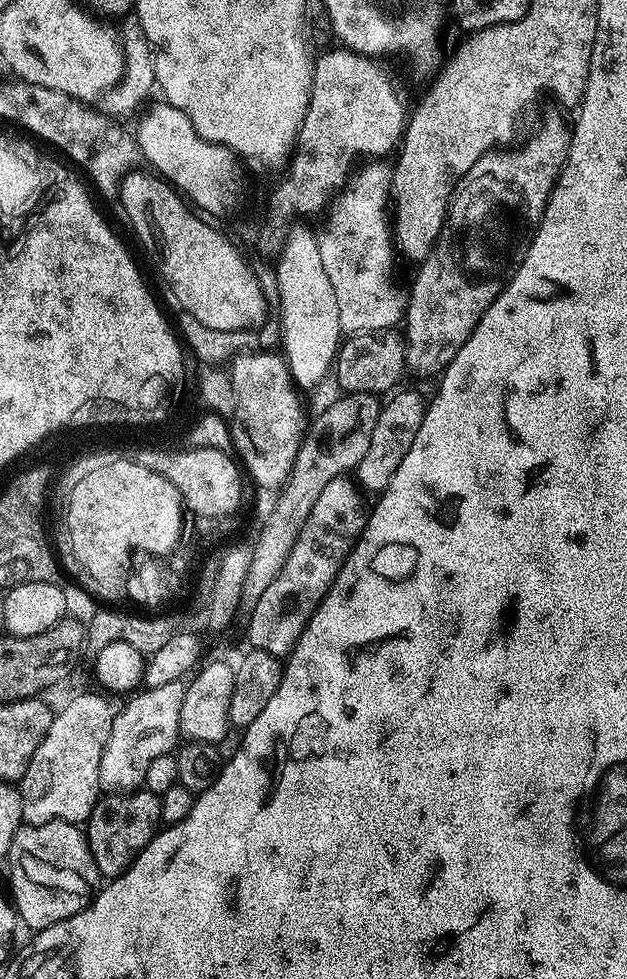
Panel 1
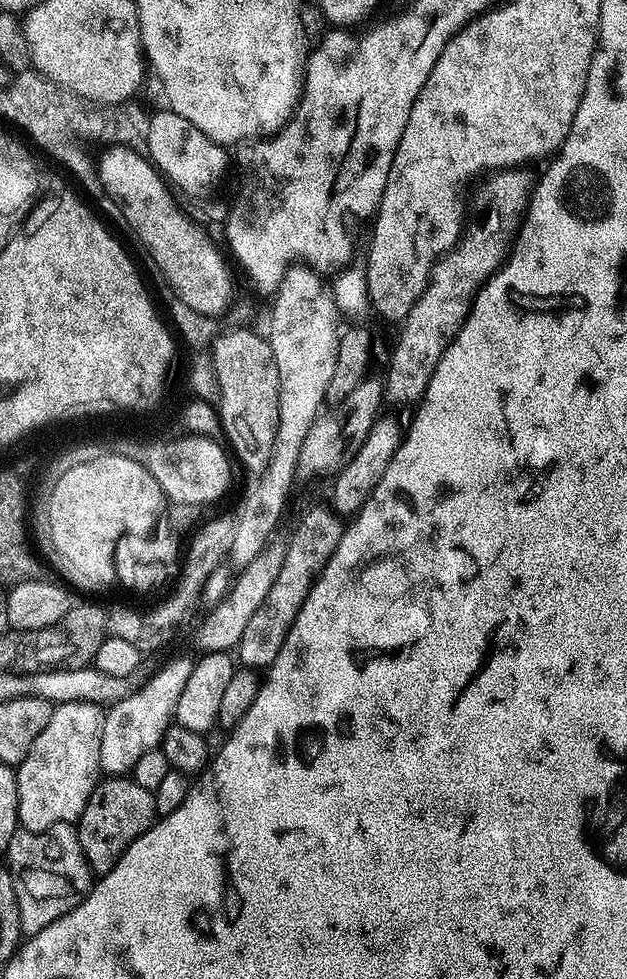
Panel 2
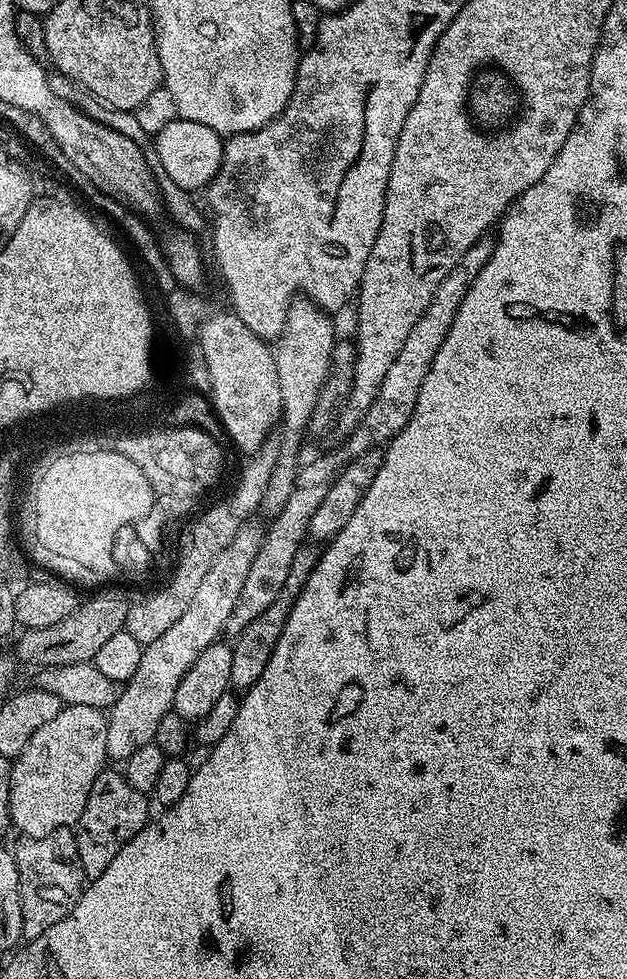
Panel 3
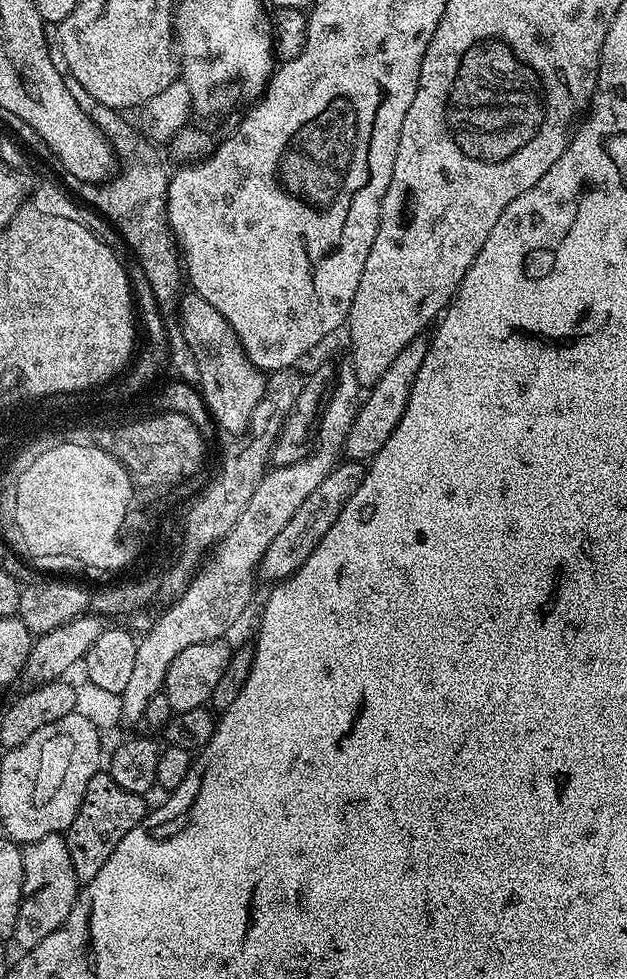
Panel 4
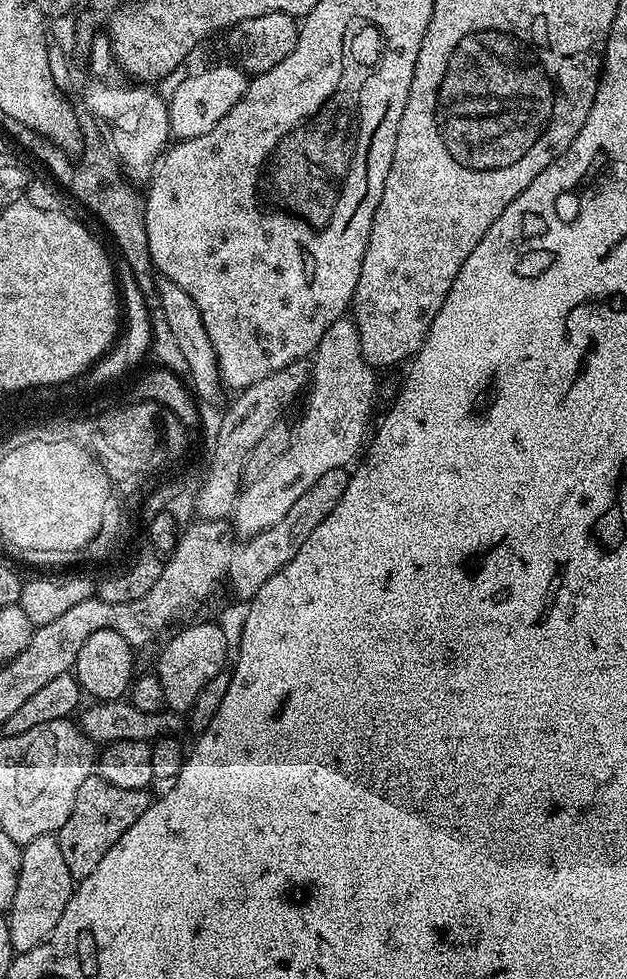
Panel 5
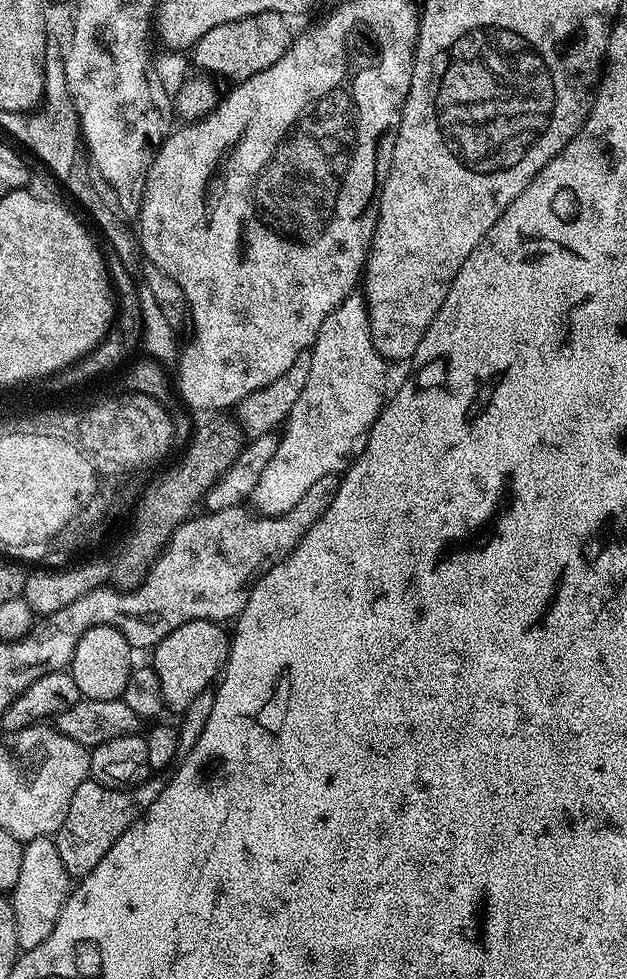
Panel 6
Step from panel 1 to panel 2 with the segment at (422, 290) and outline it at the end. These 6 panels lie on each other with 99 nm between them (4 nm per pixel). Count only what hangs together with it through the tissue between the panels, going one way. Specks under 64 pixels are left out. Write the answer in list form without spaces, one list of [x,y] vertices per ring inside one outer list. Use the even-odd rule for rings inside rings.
[[[500,170],[489,176],[492,177],[472,196],[472,208],[470,204],[470,215],[460,239],[437,260],[428,275],[424,293],[402,321],[404,329],[396,340],[396,349],[388,364],[388,377],[382,380],[389,401],[415,405],[424,399],[424,391],[428,389],[438,362],[466,322],[472,300],[495,272],[504,267],[505,260],[512,253],[512,245],[520,233],[528,202],[532,199],[534,180],[524,170]]]

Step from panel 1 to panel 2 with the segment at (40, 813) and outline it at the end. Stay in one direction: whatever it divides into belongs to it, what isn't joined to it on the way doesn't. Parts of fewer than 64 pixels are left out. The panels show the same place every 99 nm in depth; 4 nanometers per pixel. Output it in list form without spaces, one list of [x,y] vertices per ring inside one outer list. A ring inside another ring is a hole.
[[[57,704],[52,709],[50,722],[46,722],[46,730],[34,738],[34,746],[30,746],[30,754],[16,768],[18,782],[18,814],[19,827],[25,832],[41,832],[55,824],[72,824],[79,821],[82,810],[86,810],[86,802],[95,790],[102,776],[100,767],[100,751],[102,750],[102,726],[105,709],[98,704]]]

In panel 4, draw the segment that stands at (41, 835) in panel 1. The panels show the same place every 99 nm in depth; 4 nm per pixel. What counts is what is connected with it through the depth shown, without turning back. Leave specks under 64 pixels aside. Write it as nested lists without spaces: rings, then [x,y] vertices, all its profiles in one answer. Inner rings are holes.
[[[59,832],[46,834],[46,838],[38,838],[38,842],[23,845],[24,881],[20,896],[20,909],[16,919],[14,941],[20,950],[38,946],[42,938],[54,934],[62,922],[66,922],[66,914],[70,914],[72,904],[76,900],[78,881],[74,874],[74,866],[70,862],[68,841]]]

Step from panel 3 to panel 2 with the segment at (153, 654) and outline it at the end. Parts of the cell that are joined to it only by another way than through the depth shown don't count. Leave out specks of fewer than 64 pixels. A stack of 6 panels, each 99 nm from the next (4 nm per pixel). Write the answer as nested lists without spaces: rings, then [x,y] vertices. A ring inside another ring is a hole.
[[[186,656],[170,661],[153,673],[142,690],[130,694],[130,698],[105,711],[100,751],[100,767],[105,773],[131,773],[132,767],[138,758],[142,758],[142,754],[146,754],[146,750],[160,746],[166,730],[174,723],[178,698],[182,698],[182,690],[186,690],[193,663],[193,659]]]

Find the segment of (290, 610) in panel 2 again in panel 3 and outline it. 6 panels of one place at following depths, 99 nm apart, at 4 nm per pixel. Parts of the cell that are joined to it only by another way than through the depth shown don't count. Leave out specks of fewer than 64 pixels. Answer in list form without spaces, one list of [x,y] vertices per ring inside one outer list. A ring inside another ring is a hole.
[[[301,546],[294,554],[294,562],[290,566],[290,574],[286,578],[286,586],[282,586],[282,594],[250,622],[242,631],[235,633],[234,643],[232,644],[232,661],[230,662],[230,685],[233,689],[247,690],[252,687],[258,678],[262,678],[262,670],[266,670],[266,662],[270,662],[270,654],[274,654],[274,646],[278,638],[282,636],[282,630],[286,626],[286,618],[290,614],[292,604],[298,598],[298,594],[304,589],[308,582],[308,575],[314,570],[318,559],[317,549]]]

